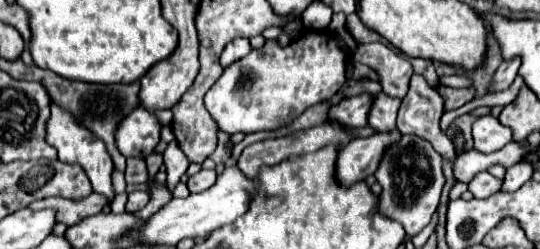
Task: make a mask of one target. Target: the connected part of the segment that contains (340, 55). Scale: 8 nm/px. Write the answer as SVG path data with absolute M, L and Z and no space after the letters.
M308 30L284 48L276 40L268 40L264 48L254 50L248 58L234 62L222 72L204 96L204 106L226 134L276 130L288 126L306 108L332 98L346 80L346 60L348 56L326 30Z

